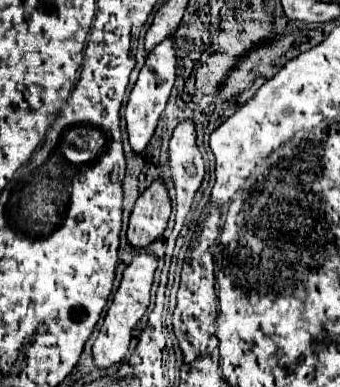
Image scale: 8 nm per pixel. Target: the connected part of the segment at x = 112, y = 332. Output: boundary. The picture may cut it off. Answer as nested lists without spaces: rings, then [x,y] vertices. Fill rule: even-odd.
[[[144,250],[124,270],[122,284],[114,294],[114,300],[112,300],[106,316],[104,316],[102,328],[100,328],[98,338],[94,342],[94,362],[96,362],[96,366],[108,368],[108,366],[118,364],[126,356],[128,344],[130,344],[130,338],[132,338],[132,328],[136,326],[136,322],[142,318],[142,314],[146,312],[146,308],[150,304],[150,288],[152,288],[156,266],[158,266],[156,254],[150,252],[150,250]]]

